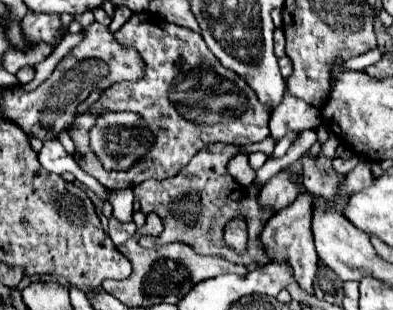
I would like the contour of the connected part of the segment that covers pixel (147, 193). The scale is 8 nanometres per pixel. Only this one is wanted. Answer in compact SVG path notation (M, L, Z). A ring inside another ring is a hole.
M212 144L202 148L180 174L166 180L146 180L134 186L134 196L142 204L142 210L154 210L164 224L164 230L158 238L140 238L140 246L156 246L182 242L188 244L194 252L204 256L218 256L234 264L268 264L270 258L260 244L260 234L266 222L276 214L272 208L262 208L258 204L258 196L248 196L246 188L242 188L226 170L226 164L232 156L238 154L236 146L230 144ZM232 218L242 218L248 228L248 248L244 254L238 254L224 242L224 228Z

